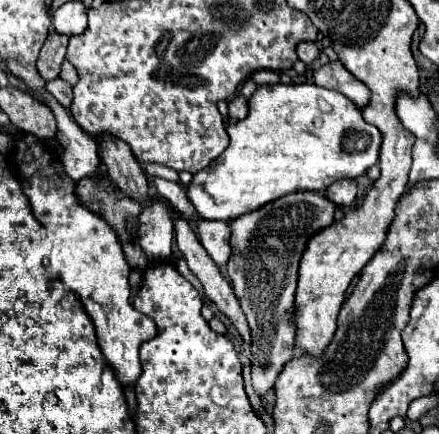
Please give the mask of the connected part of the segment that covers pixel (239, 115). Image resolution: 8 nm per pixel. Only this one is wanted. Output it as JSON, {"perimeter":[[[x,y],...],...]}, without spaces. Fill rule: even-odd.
{"perimeter":[[[240,94],[234,96],[234,98],[228,102],[228,118],[230,118],[230,120],[242,120],[246,114],[248,114],[248,100],[242,98]]]}

